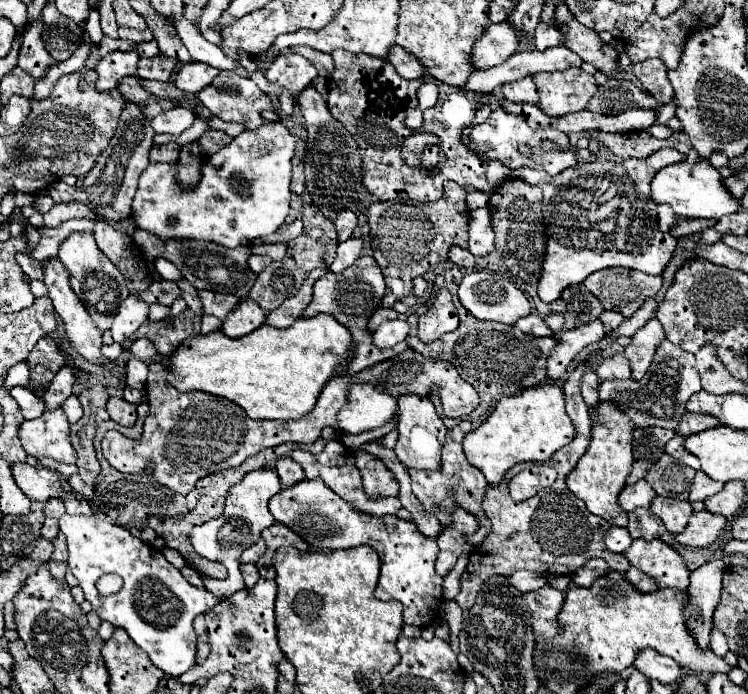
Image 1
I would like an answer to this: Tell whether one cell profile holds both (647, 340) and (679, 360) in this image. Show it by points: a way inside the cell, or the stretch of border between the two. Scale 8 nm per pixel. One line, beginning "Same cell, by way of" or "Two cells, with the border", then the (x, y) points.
Two cells, with the border (631, 378), (641, 380), (647, 374), (656, 355), (657, 347), (660, 347), (661, 343), (666, 342), (666, 340)

